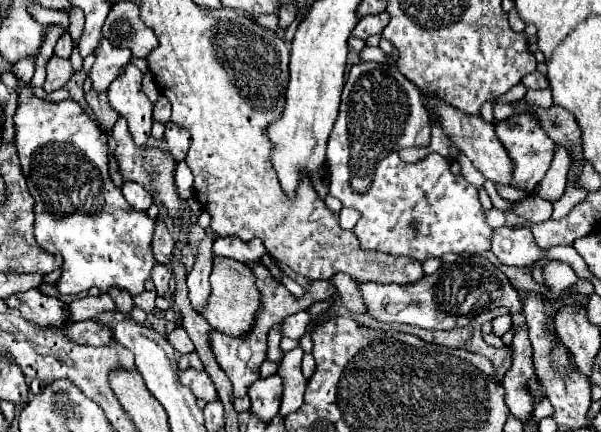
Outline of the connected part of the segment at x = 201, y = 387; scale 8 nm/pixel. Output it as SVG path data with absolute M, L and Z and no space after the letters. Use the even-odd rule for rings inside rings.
M188 368L188 370L182 370L180 372L180 382L192 390L192 394L200 400L206 400L206 402L212 402L216 400L216 390L214 390L214 384L212 380L208 378L208 374L204 370L194 370L194 368Z

